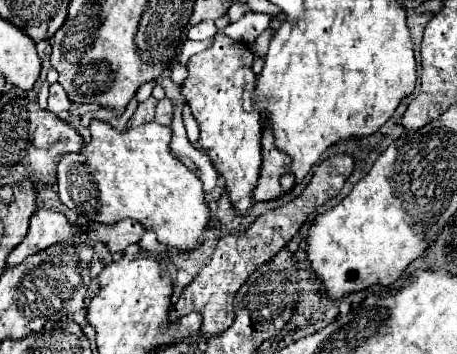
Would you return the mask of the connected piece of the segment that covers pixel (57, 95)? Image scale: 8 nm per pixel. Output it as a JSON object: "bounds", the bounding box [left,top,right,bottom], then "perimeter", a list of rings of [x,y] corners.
{"bounds":[49,83,71,115],"perimeter":[[[53,83],[51,91],[49,91],[49,111],[55,115],[61,115],[61,113],[69,111],[69,107],[71,107],[71,101],[65,95],[65,91],[61,89],[59,83]]]}

